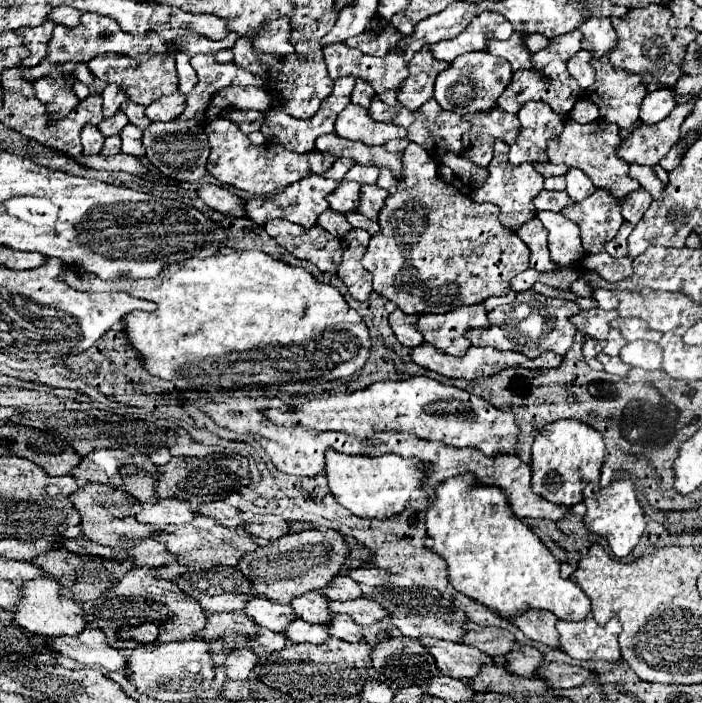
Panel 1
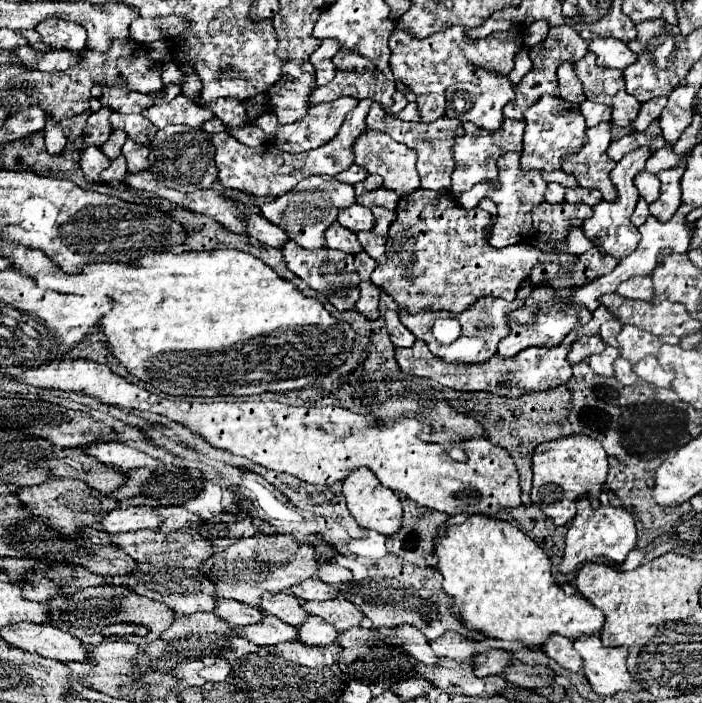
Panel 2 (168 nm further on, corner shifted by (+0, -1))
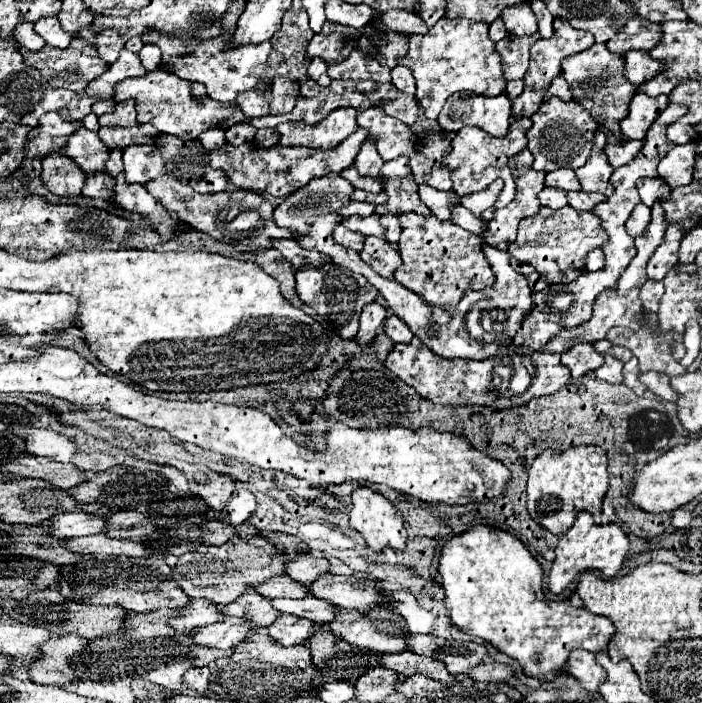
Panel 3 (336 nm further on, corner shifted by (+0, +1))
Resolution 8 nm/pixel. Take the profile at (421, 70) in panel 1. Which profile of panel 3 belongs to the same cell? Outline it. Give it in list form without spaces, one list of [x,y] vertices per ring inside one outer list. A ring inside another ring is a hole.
[[[441,18],[429,34],[413,34],[409,38],[409,52],[399,60],[399,64],[413,72],[417,80],[415,98],[431,120],[437,120],[445,100],[455,92],[469,90],[479,96],[497,96],[503,94],[507,86],[501,56],[495,52],[495,42],[489,40],[487,22]]]

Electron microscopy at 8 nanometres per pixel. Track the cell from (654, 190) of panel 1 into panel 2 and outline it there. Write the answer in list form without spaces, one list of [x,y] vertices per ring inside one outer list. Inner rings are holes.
[[[639,172],[635,176],[635,186],[639,190],[639,194],[651,204],[655,202],[659,196],[661,196],[661,184],[659,184],[659,178],[655,174],[649,174],[649,172]]]

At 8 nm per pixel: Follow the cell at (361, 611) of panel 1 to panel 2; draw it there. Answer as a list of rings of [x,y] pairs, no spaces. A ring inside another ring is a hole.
[[[339,596],[335,600],[327,600],[327,602],[303,602],[303,608],[309,614],[325,618],[337,630],[347,630],[347,628],[359,626],[365,618],[365,614],[353,602],[345,600],[343,596]]]

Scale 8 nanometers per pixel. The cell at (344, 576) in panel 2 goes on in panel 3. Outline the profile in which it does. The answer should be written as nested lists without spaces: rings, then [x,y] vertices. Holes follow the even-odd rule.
[[[309,554],[295,556],[293,560],[285,562],[285,574],[301,584],[313,582],[327,570],[329,570],[329,562],[325,558],[317,558],[317,556],[309,556]]]

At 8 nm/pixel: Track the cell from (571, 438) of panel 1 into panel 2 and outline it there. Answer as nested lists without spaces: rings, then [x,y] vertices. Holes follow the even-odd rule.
[[[571,434],[551,442],[541,442],[533,452],[533,488],[531,488],[531,502],[541,504],[547,518],[553,520],[555,526],[563,526],[573,520],[577,510],[577,500],[589,496],[593,492],[601,492],[607,478],[607,454],[601,448],[599,440],[593,440],[585,434]]]

